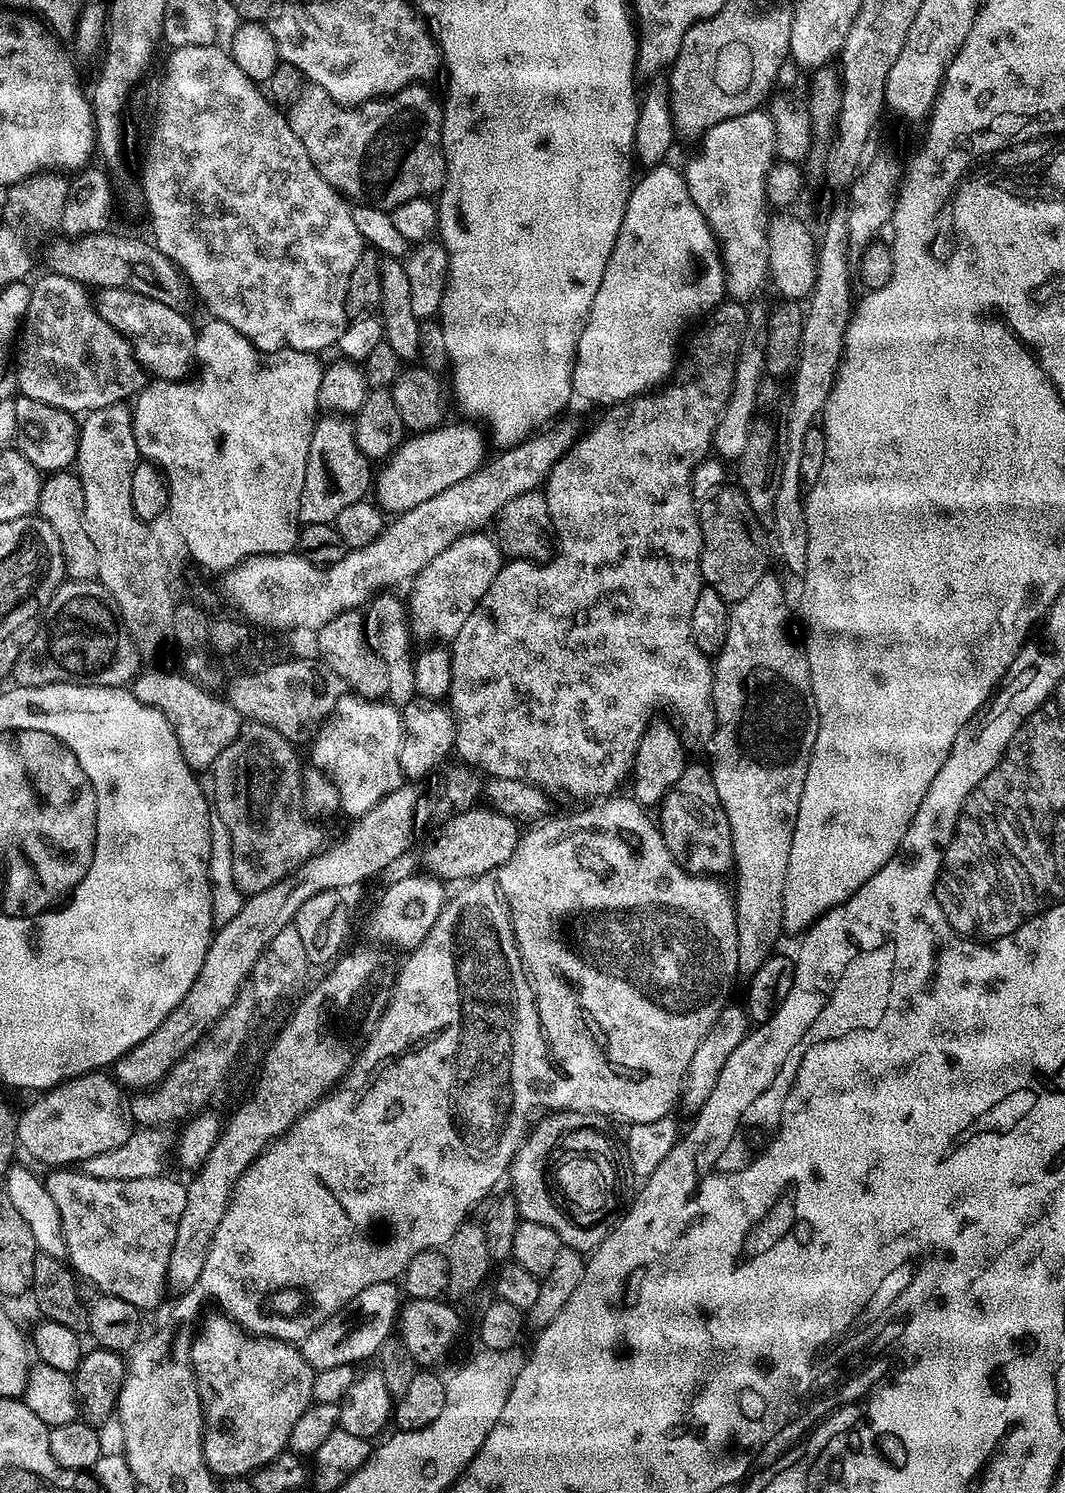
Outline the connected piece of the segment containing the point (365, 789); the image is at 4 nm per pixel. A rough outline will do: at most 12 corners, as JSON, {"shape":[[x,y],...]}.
{"shape":[[345,694],[310,745],[341,809],[406,780],[401,709]]}

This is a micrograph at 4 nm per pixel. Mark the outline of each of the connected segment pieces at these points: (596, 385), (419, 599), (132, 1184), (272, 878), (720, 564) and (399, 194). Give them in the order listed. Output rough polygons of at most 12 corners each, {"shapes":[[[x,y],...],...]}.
{"shapes":[[[683,175],[633,183],[572,390],[659,389],[726,296]],[[477,530],[411,581],[417,637],[454,638],[502,566]],[[60,1166],[66,1260],[103,1295],[164,1300],[187,1187]],[[260,720],[217,751],[210,800],[241,892],[325,847],[297,745]],[[743,492],[698,508],[700,577],[729,602],[769,571]],[[423,83],[362,104],[305,87],[288,125],[331,188],[391,210],[444,186]]]}

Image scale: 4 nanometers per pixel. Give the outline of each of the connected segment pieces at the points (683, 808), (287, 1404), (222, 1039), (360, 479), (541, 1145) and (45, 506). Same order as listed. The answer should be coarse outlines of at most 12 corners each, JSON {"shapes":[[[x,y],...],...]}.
{"shapes":[[[685,767],[658,827],[690,876],[733,871],[730,822],[707,767]],[[216,1314],[192,1343],[204,1463],[247,1477],[314,1403],[295,1343]],[[251,983],[151,1090],[133,1125],[187,1121],[220,1091],[252,1032]],[[353,421],[312,427],[304,524],[335,522],[374,484]],[[591,1111],[545,1115],[512,1156],[520,1220],[564,1226],[544,1193],[544,1156],[566,1126],[600,1125]],[[75,471],[43,477],[38,512],[58,534],[65,573],[97,579]]]}

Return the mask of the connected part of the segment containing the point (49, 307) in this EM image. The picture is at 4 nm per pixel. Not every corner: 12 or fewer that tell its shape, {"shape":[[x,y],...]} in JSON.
{"shape":[[33,281],[21,395],[73,416],[145,387],[87,285]]}

